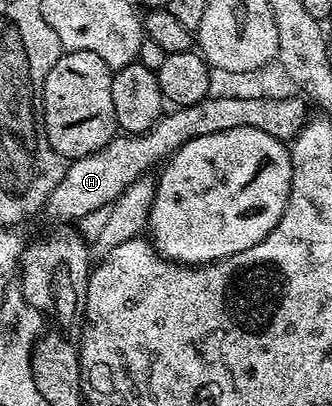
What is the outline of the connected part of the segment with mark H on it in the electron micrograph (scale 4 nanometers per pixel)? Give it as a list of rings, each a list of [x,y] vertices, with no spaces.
[[[209,95],[201,99],[201,103],[192,105],[181,105],[164,112],[157,124],[155,124],[148,133],[140,135],[117,135],[101,151],[93,155],[78,157],[72,160],[63,170],[61,183],[51,192],[51,198],[47,202],[45,209],[53,216],[65,221],[78,223],[82,221],[85,215],[89,215],[98,209],[107,209],[119,196],[127,190],[132,182],[136,181],[147,169],[151,169],[155,164],[158,166],[165,158],[176,153],[185,143],[195,141],[201,135],[213,135],[214,133],[228,133],[233,127],[257,127],[260,133],[273,135],[276,141],[290,143],[295,140],[295,136],[303,130],[305,122],[308,120],[308,106],[304,98],[299,95],[295,97],[215,97]]]

